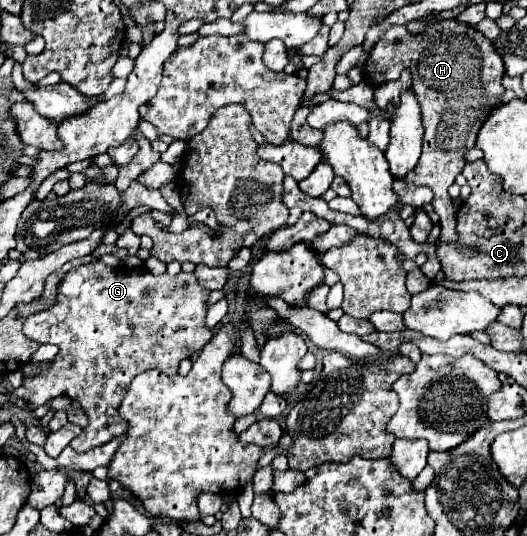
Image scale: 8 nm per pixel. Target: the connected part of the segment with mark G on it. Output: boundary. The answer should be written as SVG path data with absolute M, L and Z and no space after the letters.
M91 260L85 266L73 268L65 274L63 282L57 290L57 302L41 312L31 314L23 324L23 334L39 344L57 344L59 352L51 364L47 364L35 376L25 376L17 396L27 400L29 408L35 410L47 404L51 398L69 396L81 402L89 426L71 442L77 452L87 452L99 444L113 440L119 434L125 434L127 426L125 420L119 416L117 408L121 406L125 392L129 390L131 380L145 372L157 368L163 374L177 374L179 362L183 358L191 358L197 354L211 338L211 330L205 328L205 314L207 314L207 300L209 292L197 286L195 274L179 272L177 276L161 274L153 276L145 268L111 268L101 260Z

